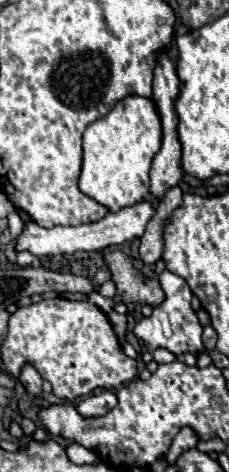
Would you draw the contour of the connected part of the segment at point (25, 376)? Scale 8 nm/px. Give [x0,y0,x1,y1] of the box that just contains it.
[18,362,42,396]

